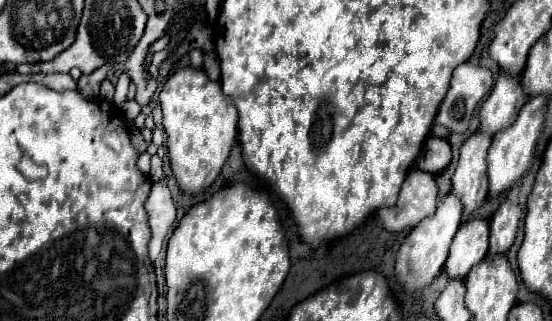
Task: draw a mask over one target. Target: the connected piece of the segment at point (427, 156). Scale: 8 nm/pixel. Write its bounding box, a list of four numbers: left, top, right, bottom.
[417,136,451,174]

